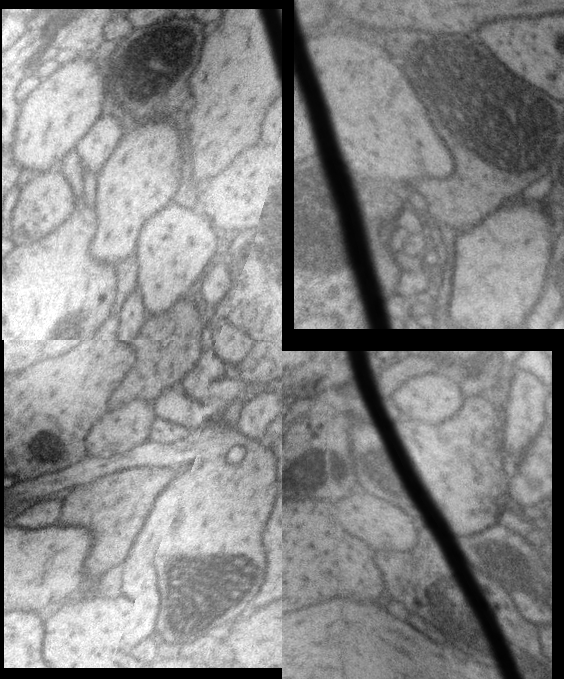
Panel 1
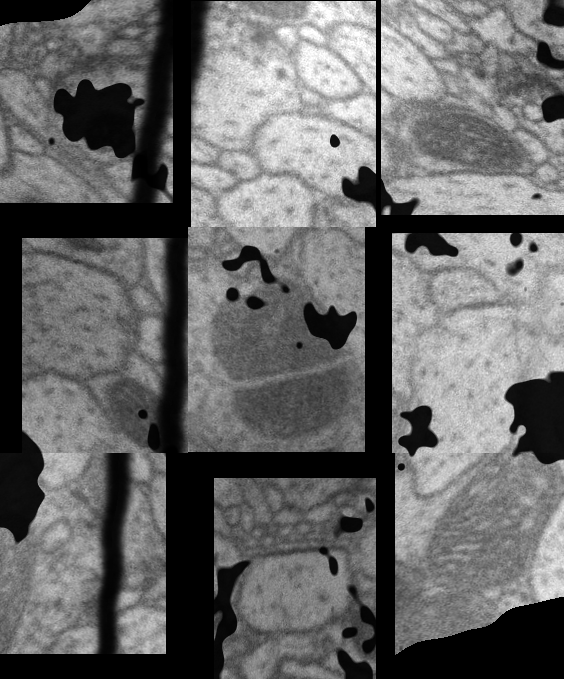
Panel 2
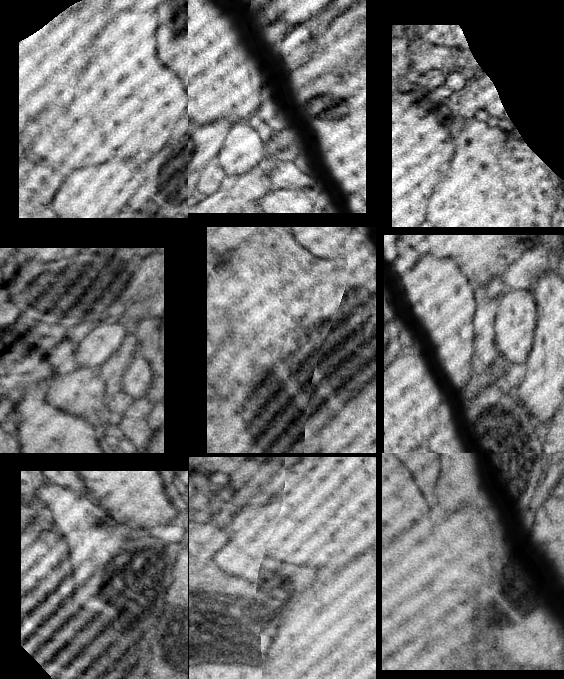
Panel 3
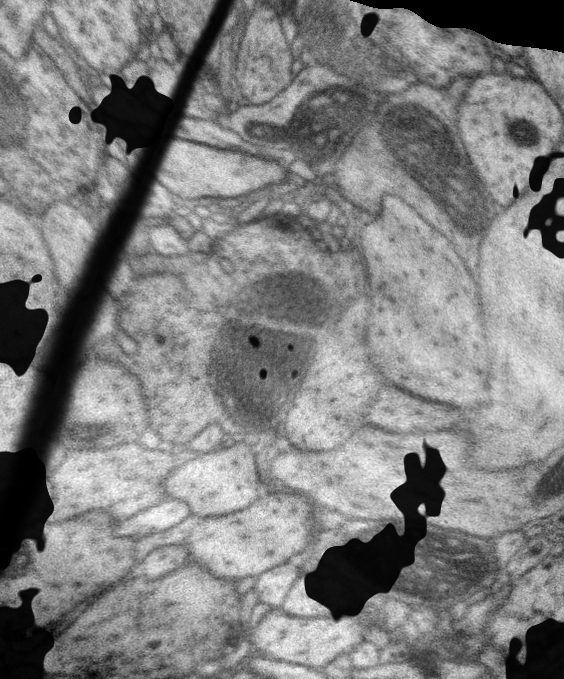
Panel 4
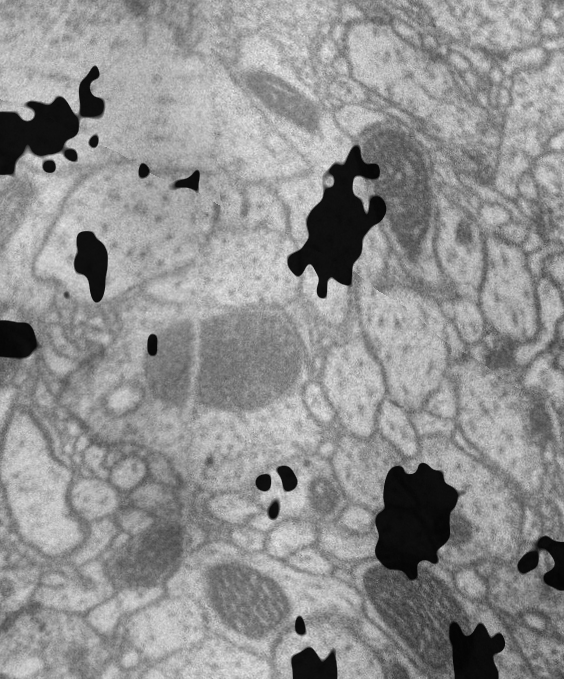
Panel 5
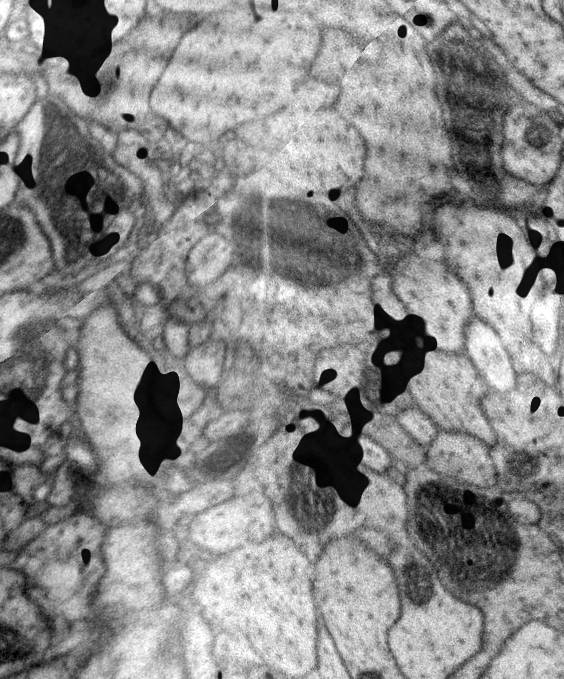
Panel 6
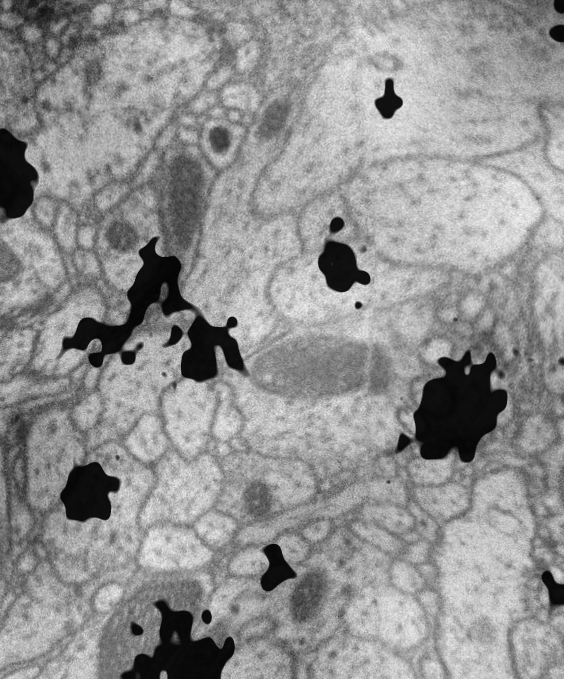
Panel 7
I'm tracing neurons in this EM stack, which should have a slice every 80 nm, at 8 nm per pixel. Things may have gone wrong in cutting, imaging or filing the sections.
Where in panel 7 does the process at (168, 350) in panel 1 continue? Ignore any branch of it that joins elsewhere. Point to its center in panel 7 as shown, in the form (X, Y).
(184, 488)

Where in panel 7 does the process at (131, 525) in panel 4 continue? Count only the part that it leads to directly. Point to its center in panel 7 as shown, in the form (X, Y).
(148, 440)

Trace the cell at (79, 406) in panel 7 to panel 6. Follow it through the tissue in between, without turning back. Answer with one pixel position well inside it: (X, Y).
(545, 321)

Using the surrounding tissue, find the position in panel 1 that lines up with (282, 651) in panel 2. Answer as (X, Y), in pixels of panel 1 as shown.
(554, 321)

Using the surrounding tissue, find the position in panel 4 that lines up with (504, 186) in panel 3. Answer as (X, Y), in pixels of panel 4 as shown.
(144, 650)

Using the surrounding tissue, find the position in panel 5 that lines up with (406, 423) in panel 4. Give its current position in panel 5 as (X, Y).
(274, 205)

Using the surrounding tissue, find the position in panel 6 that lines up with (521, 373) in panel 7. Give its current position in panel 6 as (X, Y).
(154, 215)

